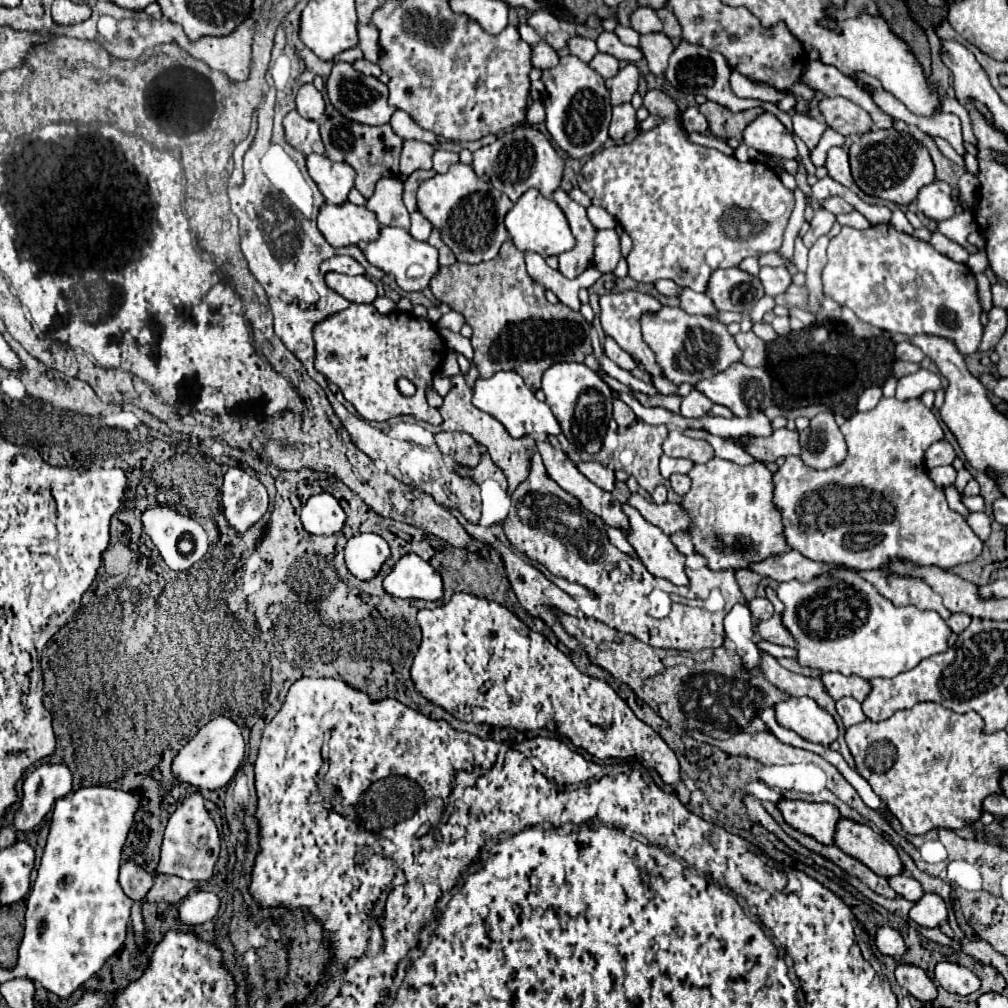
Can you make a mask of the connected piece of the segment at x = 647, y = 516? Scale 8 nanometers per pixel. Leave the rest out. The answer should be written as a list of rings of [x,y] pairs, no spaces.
[[[632,494],[628,500],[630,506],[638,508],[638,512],[644,516],[644,520],[648,520],[650,524],[662,528],[668,536],[676,534],[676,532],[686,532],[690,534],[692,530],[692,520],[688,516],[688,512],[680,506],[680,504],[654,504],[644,500],[638,494]]]

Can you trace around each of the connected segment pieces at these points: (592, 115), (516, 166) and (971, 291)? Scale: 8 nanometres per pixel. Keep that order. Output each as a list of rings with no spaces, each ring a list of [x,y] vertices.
[[[568,54],[560,58],[558,66],[542,72],[542,82],[546,86],[546,128],[558,146],[574,158],[582,158],[600,150],[608,140],[608,126],[612,118],[610,92],[604,84],[604,78],[578,56]]]
[[[520,124],[504,136],[496,138],[496,142],[476,150],[472,168],[480,178],[488,178],[498,190],[516,202],[530,188],[536,188],[542,192],[542,196],[552,198],[562,182],[564,158],[556,152],[546,134],[532,128],[530,124]]]
[[[876,224],[866,230],[842,226],[842,232],[830,240],[828,262],[822,270],[822,282],[826,296],[836,300],[840,306],[854,310],[854,314],[862,322],[874,328],[900,332],[904,336],[940,336],[952,340],[958,352],[962,352],[964,356],[974,354],[980,348],[984,334],[984,326],[980,324],[982,306],[978,300],[976,278],[974,274],[970,274],[970,268],[940,254],[928,242],[898,232],[892,224]]]

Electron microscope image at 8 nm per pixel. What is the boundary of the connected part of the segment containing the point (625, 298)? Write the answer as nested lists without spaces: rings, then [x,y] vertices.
[[[624,290],[624,292],[608,292],[600,296],[600,320],[602,320],[602,328],[604,332],[616,340],[616,344],[626,350],[634,360],[638,360],[644,370],[650,376],[664,376],[664,370],[660,368],[660,364],[656,362],[654,352],[648,348],[648,344],[642,340],[642,332],[640,332],[640,316],[644,312],[660,312],[664,308],[664,304],[652,296],[652,294],[644,294],[644,292],[636,292],[636,290]]]

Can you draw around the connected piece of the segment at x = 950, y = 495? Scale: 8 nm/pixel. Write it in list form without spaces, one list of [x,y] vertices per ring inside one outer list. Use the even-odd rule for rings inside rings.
[[[950,486],[950,488],[944,488],[944,492],[946,492],[948,506],[950,506],[952,510],[956,510],[956,512],[958,512],[958,514],[962,514],[962,516],[970,516],[970,510],[964,506],[964,502],[962,502],[962,496],[960,496],[960,492],[958,492],[954,486]]]

